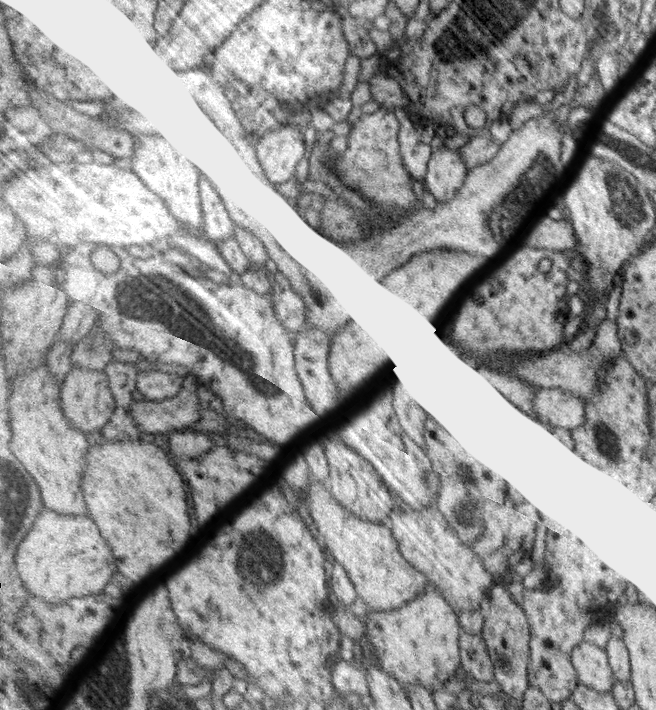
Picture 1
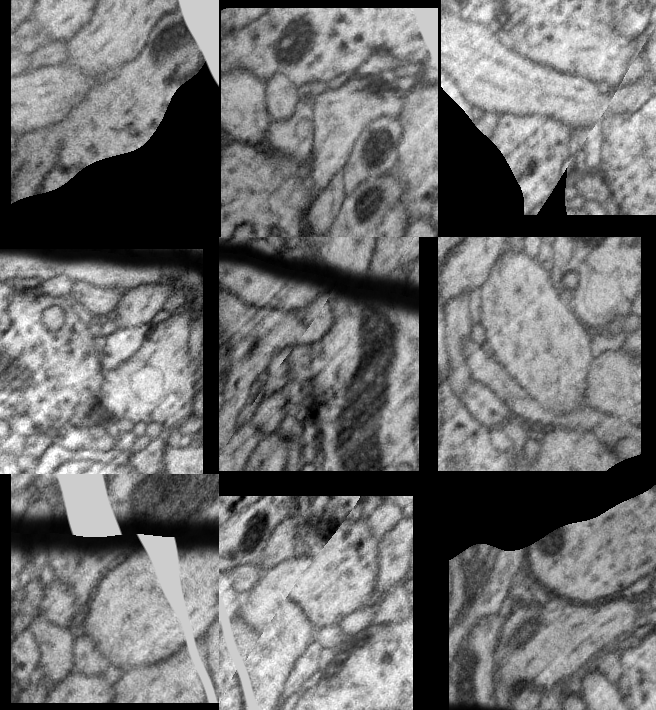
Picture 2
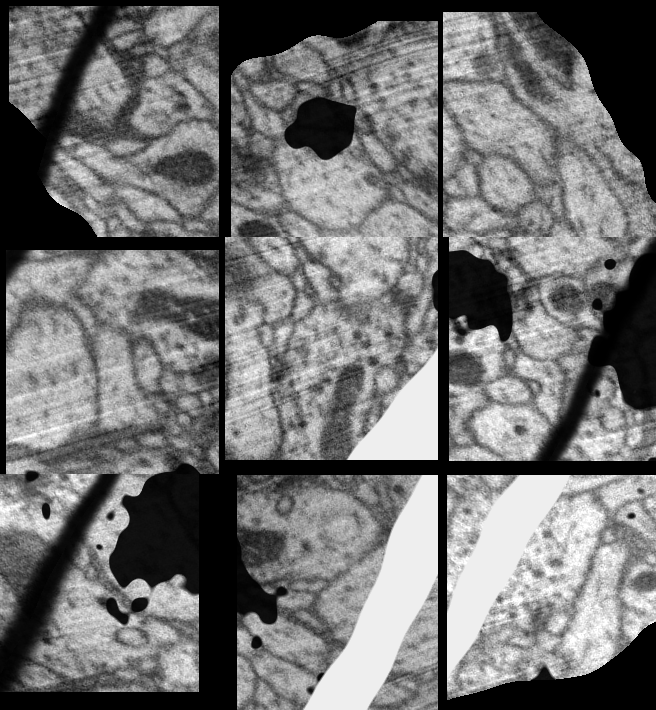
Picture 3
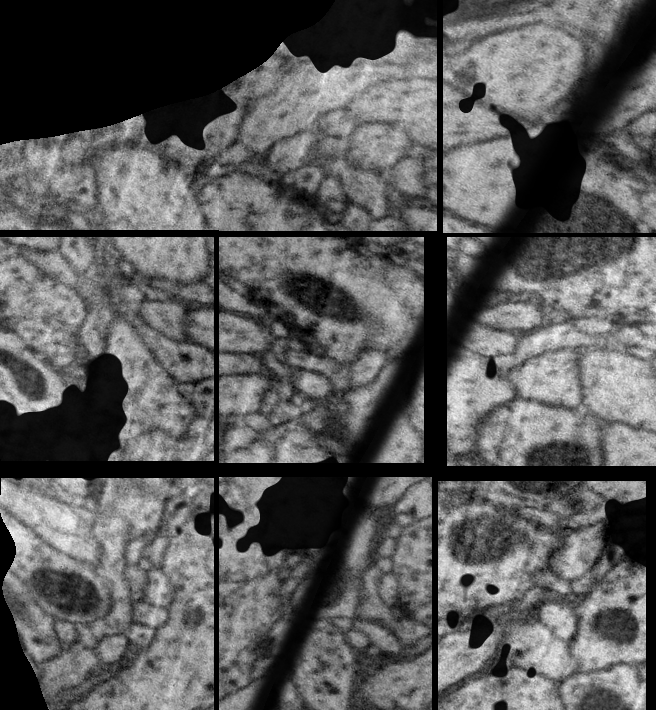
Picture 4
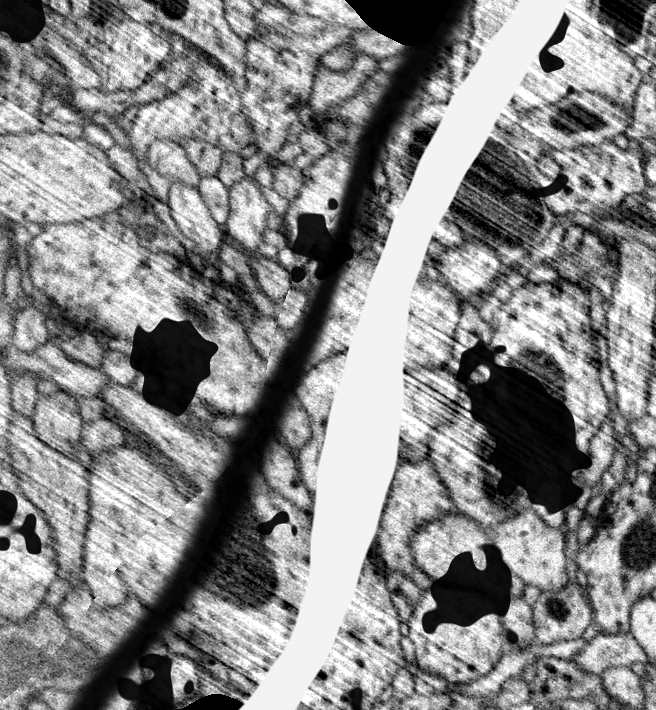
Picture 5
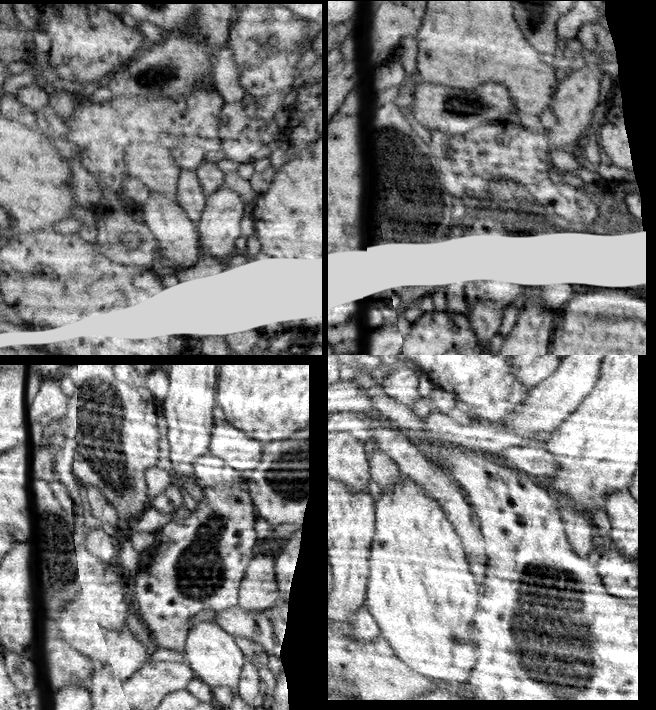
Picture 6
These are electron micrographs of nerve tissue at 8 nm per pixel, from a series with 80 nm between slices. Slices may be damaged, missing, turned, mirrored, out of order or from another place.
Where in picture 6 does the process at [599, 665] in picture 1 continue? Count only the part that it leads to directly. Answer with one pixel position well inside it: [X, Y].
[218, 659]

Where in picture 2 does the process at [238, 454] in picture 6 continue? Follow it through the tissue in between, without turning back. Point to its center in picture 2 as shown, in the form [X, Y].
[232, 101]

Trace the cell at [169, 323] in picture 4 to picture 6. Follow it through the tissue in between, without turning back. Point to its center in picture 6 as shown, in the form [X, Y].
[157, 167]

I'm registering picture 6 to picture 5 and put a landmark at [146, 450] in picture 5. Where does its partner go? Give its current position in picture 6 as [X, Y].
[420, 460]

